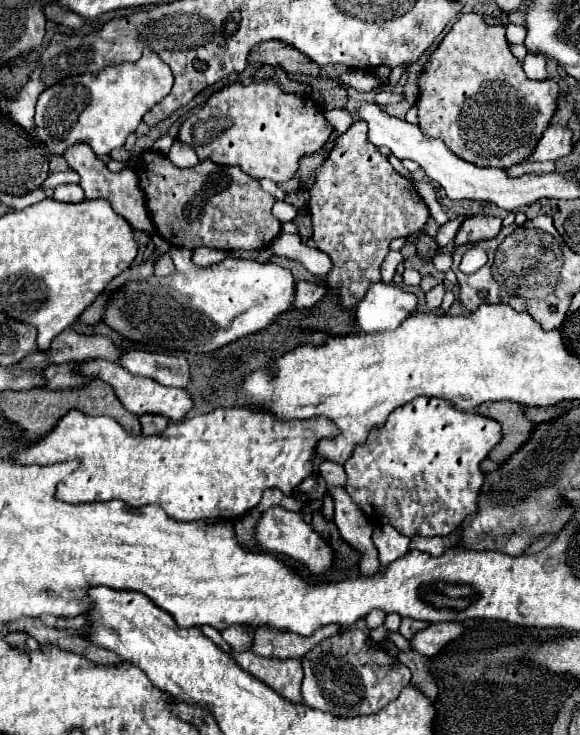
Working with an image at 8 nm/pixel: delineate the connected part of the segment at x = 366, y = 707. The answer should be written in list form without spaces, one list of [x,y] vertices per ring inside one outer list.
[[[344,630],[318,646],[314,646],[304,658],[304,682],[302,682],[302,700],[308,708],[328,710],[338,718],[354,718],[360,714],[376,714],[388,702],[396,700],[404,686],[410,682],[410,670],[380,670],[380,658],[376,658],[376,650],[370,648],[370,640],[362,630]]]

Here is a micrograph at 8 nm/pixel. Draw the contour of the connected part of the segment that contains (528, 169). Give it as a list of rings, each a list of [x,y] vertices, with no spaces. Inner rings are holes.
[[[520,162],[506,170],[512,178],[524,176],[524,174],[548,174],[554,172],[554,162]]]

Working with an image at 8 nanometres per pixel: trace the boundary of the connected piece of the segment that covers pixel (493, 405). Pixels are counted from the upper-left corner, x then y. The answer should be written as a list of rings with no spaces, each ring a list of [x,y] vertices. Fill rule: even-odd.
[[[484,402],[476,408],[476,412],[480,412],[480,416],[488,416],[500,422],[502,426],[502,440],[488,454],[488,458],[498,464],[510,458],[510,454],[514,454],[514,450],[522,446],[522,442],[534,428],[534,422],[522,416],[522,406],[514,402]]]

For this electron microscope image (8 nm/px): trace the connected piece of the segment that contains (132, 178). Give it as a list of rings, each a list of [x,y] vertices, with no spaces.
[[[74,142],[72,146],[68,146],[68,150],[62,156],[68,162],[68,166],[80,174],[80,186],[88,200],[96,200],[96,198],[108,200],[110,206],[114,208],[114,212],[124,216],[132,224],[132,228],[142,230],[146,234],[154,234],[154,226],[150,222],[150,216],[148,216],[148,210],[144,204],[144,192],[140,190],[138,176],[132,168],[124,168],[120,172],[110,172],[106,162],[100,160],[86,142]]]

